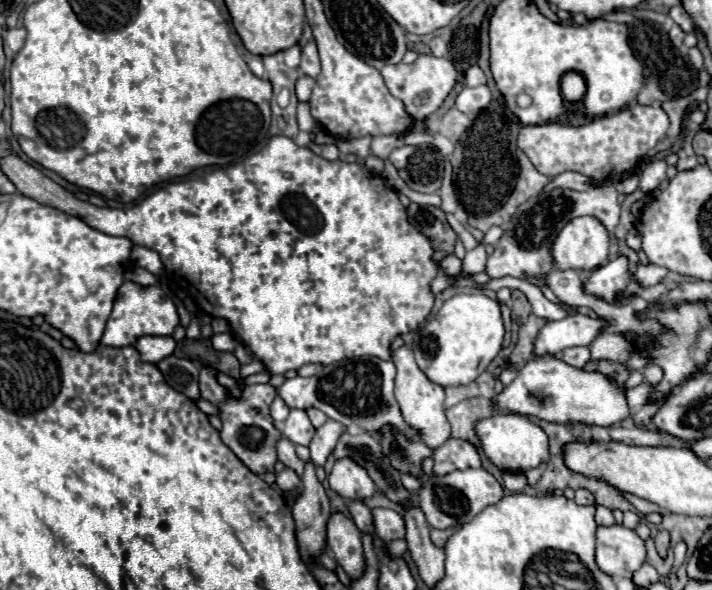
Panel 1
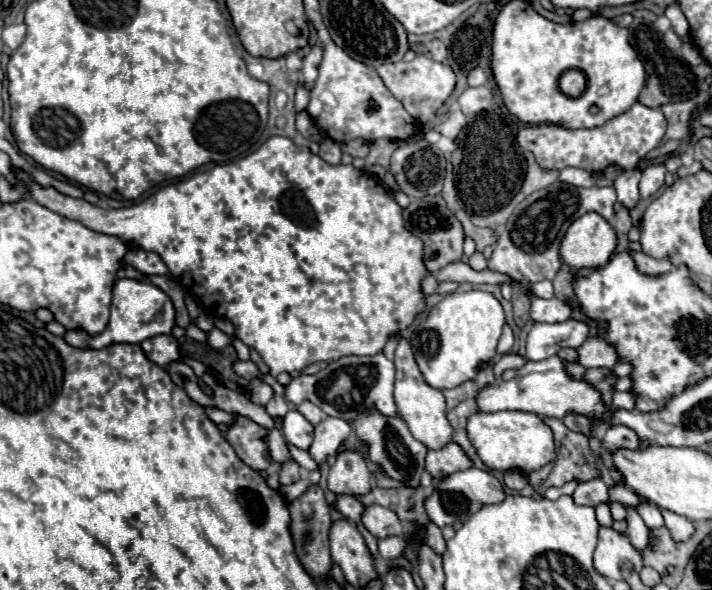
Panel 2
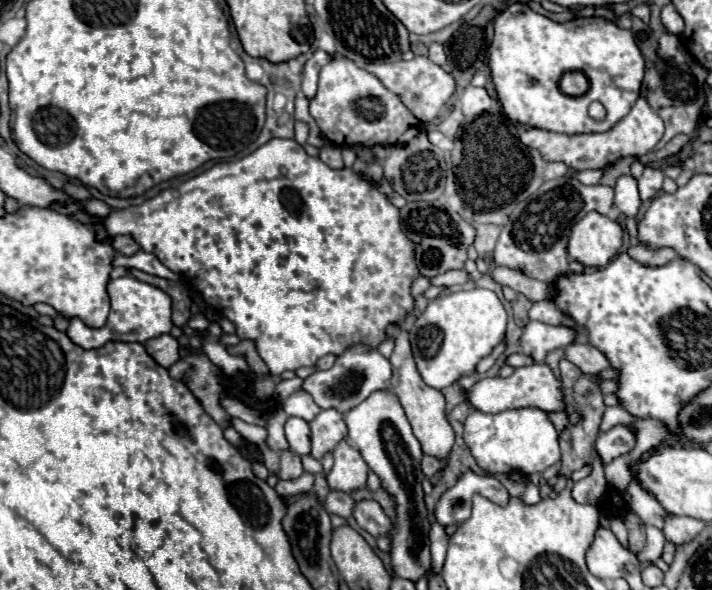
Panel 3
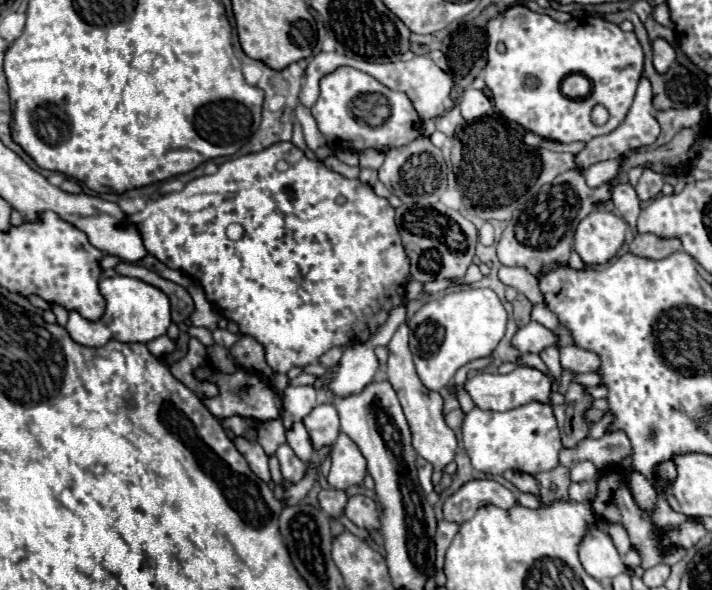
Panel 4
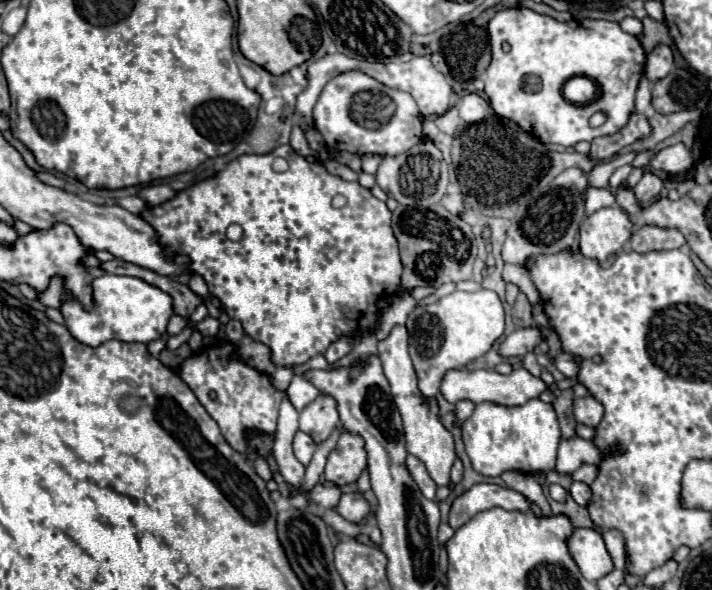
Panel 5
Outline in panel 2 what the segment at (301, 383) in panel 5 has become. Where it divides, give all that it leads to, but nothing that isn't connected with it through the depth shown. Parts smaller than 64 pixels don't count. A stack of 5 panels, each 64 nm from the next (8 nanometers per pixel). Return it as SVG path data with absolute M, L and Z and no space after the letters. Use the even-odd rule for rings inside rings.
M304 400L302 404L298 404L298 406L292 406L294 410L298 410L308 422L312 422L312 424L318 424L320 422L320 416L324 416L324 412L320 412L320 408L316 408L310 400Z

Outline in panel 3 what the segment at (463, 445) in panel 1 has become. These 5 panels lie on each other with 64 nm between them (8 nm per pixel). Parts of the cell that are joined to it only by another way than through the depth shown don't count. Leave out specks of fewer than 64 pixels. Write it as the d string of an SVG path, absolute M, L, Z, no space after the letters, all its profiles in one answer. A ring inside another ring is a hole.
M432 456L422 458L422 474L424 474L424 478L430 480L438 472L438 468L442 468L440 460L432 460Z

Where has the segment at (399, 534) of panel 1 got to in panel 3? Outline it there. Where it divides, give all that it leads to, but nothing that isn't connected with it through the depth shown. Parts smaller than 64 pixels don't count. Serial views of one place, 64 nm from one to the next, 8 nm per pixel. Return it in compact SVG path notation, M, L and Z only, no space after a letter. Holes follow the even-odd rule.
M374 500L356 502L356 506L352 510L352 516L358 522L358 526L364 528L366 532L370 532L372 536L388 534L388 524L392 524L392 520L384 514L380 504L374 502Z

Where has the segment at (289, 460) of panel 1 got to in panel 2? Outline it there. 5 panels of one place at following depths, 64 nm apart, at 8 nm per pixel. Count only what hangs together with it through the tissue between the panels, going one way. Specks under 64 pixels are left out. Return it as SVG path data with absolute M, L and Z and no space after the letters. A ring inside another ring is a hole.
M270 440L270 442L268 442L268 448L270 448L270 456L272 456L272 460L276 460L276 462L284 462L284 460L290 458L284 440L278 440L278 442L272 442L272 440Z

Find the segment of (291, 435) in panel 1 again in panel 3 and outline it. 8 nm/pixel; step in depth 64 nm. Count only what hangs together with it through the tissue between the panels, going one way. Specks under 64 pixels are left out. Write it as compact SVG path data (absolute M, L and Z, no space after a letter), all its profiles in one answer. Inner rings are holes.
M288 418L288 422L286 422L286 440L296 454L300 454L300 456L310 454L308 422L302 420L302 418Z

